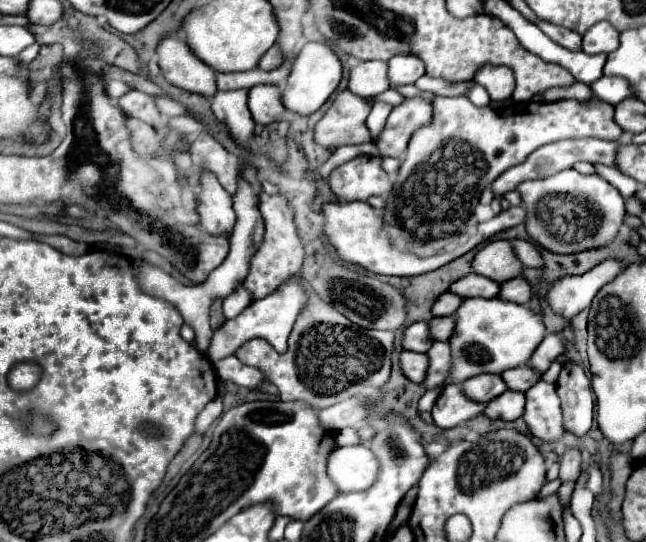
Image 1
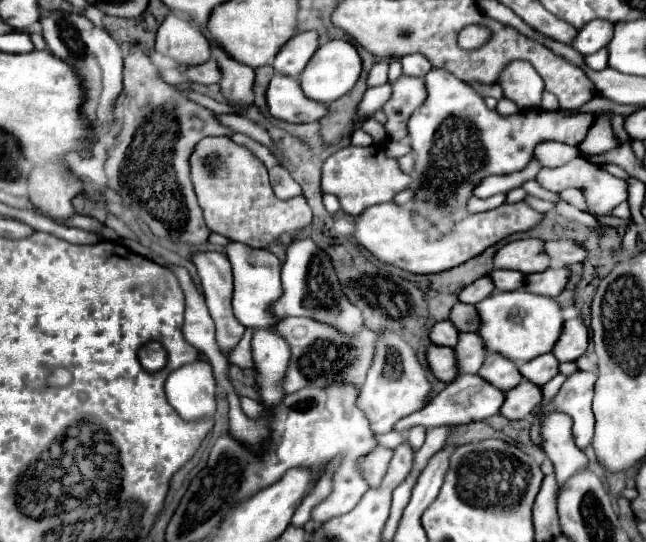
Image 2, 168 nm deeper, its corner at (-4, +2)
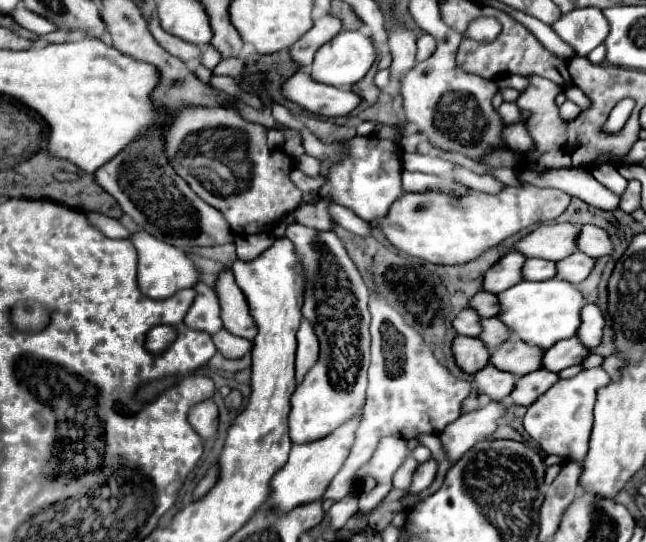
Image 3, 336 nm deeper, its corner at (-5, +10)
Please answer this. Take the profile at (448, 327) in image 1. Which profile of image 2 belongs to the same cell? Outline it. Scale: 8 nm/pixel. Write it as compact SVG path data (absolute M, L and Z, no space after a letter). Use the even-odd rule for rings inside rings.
M454 304L448 320L456 326L458 332L476 332L476 328L478 328L476 310L470 304Z

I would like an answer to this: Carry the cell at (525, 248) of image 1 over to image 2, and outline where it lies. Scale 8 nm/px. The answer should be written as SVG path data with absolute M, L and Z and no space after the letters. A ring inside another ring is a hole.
M558 240L558 242L546 242L544 244L544 252L550 256L552 266L568 266L568 264L576 264L582 262L586 258L586 250L576 244L576 242L568 242L568 240Z

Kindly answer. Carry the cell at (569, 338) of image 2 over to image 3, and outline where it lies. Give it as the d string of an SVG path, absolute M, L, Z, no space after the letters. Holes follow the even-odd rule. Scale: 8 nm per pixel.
M587 304L583 308L583 324L577 336L583 340L583 344L587 344L589 348L595 348L601 342L603 326L605 326L605 318L603 318L601 308L597 304Z

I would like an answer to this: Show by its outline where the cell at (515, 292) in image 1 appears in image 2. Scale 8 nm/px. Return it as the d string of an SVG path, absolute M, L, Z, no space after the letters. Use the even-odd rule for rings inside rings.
M548 268L548 270L538 272L538 274L528 274L524 278L522 288L526 292L532 292L532 294L554 298L564 290L566 280L568 280L568 270L566 268Z

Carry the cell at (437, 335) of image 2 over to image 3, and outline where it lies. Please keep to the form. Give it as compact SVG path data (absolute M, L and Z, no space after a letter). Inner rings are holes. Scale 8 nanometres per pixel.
M465 308L453 320L453 328L457 330L457 334L463 334L463 336L479 336L481 334L481 316L473 308Z

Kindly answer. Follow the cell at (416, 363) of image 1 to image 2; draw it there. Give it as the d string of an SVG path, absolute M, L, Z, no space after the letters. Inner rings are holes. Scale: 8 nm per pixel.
M432 344L426 350L426 360L428 360L432 374L444 384L454 380L454 376L458 374L458 372L454 372L454 352L450 352L450 348L446 348L446 346Z

